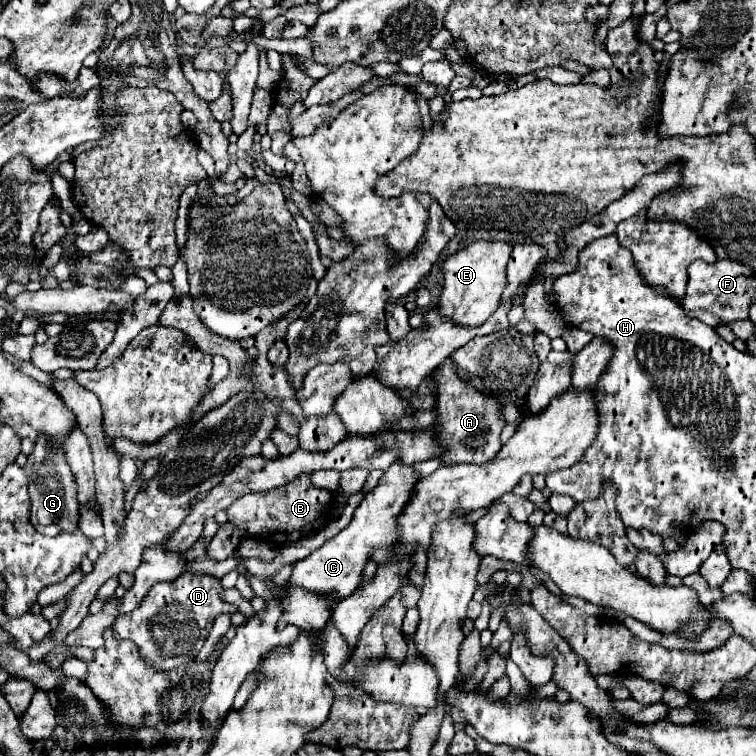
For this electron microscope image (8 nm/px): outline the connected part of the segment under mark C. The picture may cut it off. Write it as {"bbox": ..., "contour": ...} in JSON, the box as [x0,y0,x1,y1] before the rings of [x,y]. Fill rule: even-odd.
{"bbox":[284,462,418,600],"contour":[[[400,462],[390,466],[390,470],[384,472],[376,488],[368,492],[366,498],[358,504],[358,508],[354,510],[352,522],[342,532],[338,532],[334,538],[326,540],[316,552],[296,562],[284,586],[286,588],[300,586],[314,594],[334,594],[338,600],[352,594],[362,582],[360,572],[370,552],[374,548],[388,548],[390,542],[394,542],[396,516],[402,512],[402,506],[406,504],[406,498],[410,496],[410,486],[414,486],[414,482],[418,482],[418,476],[414,474],[410,466],[404,466]]]}

